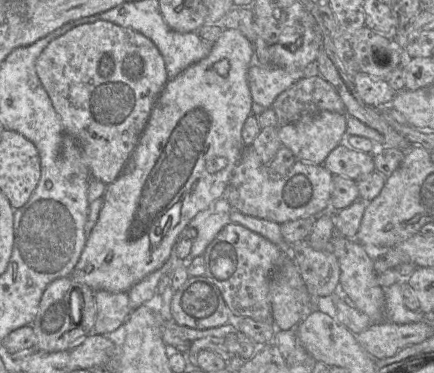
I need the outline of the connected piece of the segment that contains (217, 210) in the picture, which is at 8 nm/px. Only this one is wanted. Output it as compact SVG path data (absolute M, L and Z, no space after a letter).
M226 197L213 202L206 210L199 212L188 224L197 230L189 256L184 259L188 263L197 256L202 256L207 246L217 234L230 222L231 206Z

